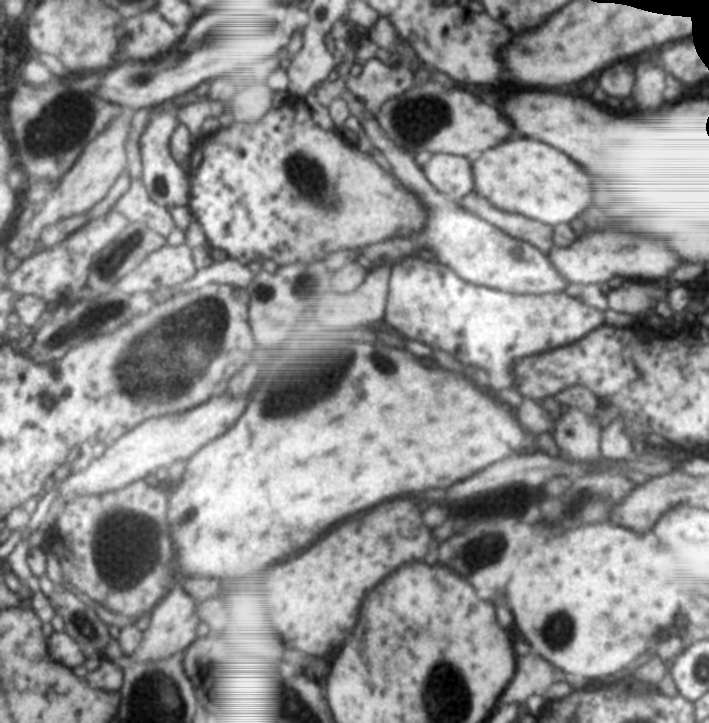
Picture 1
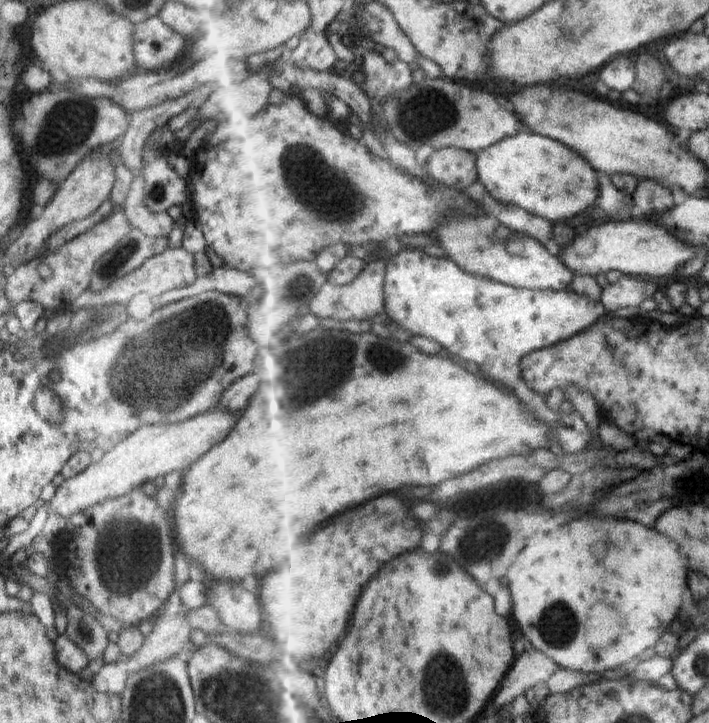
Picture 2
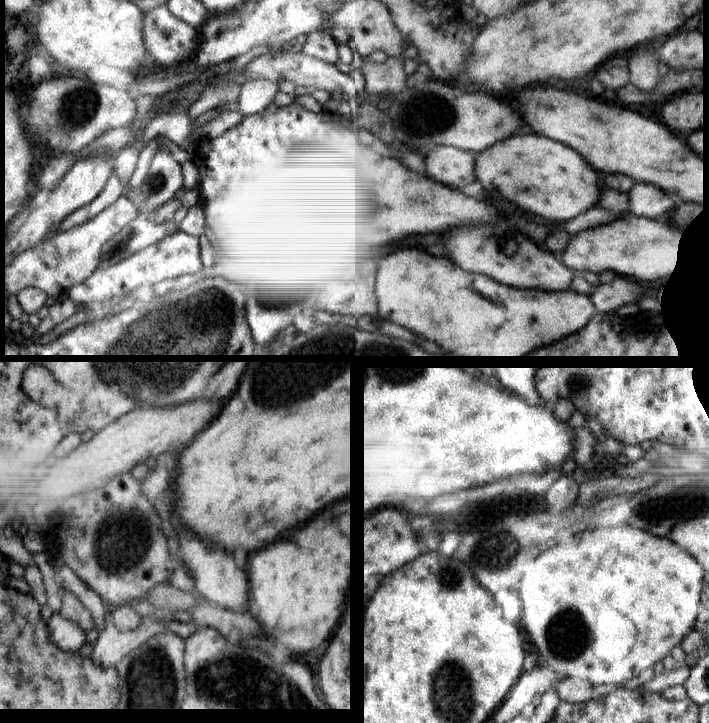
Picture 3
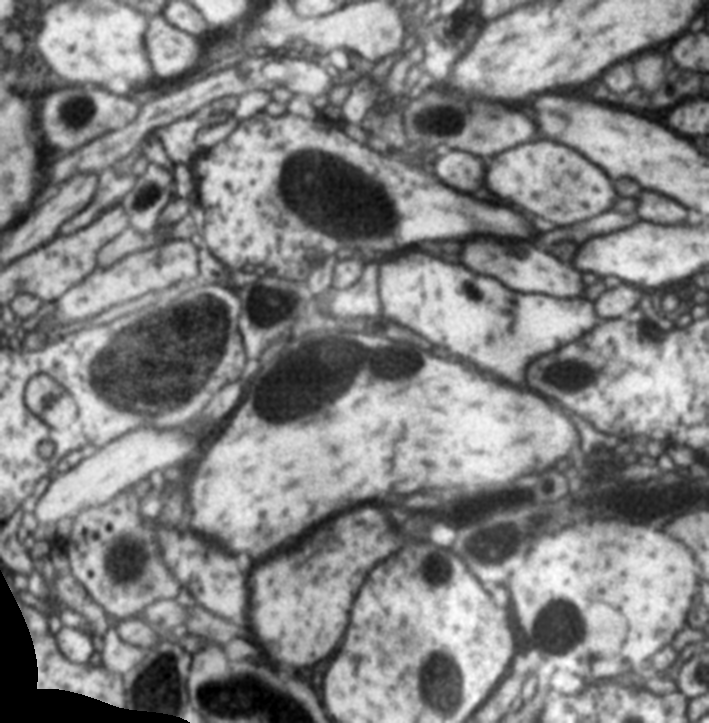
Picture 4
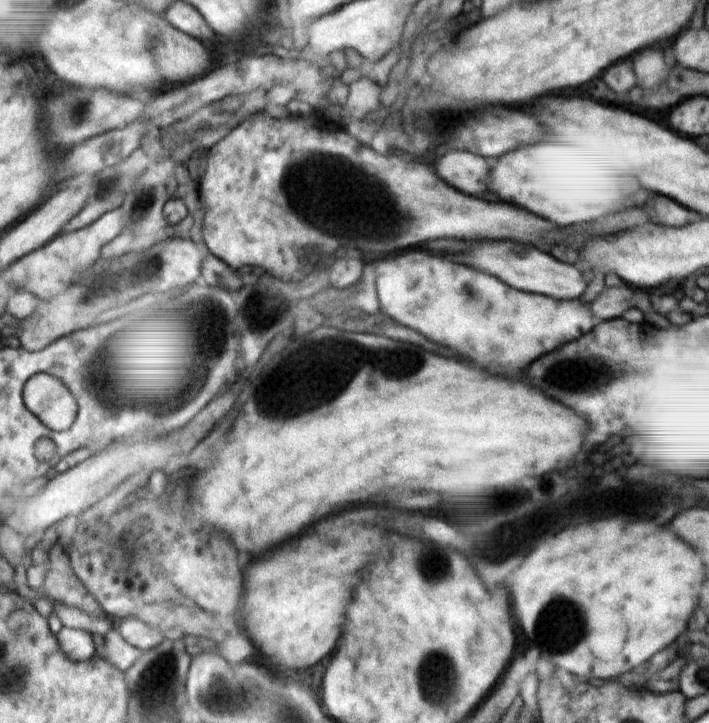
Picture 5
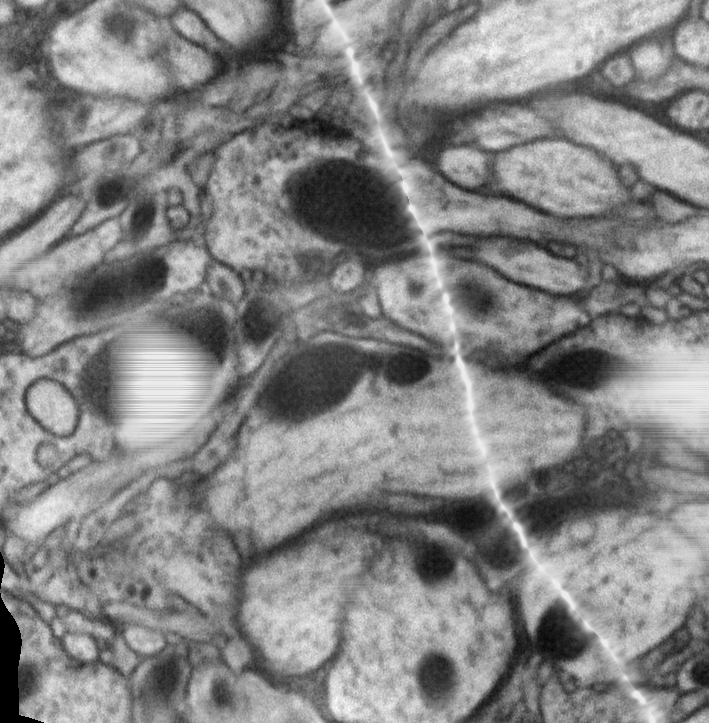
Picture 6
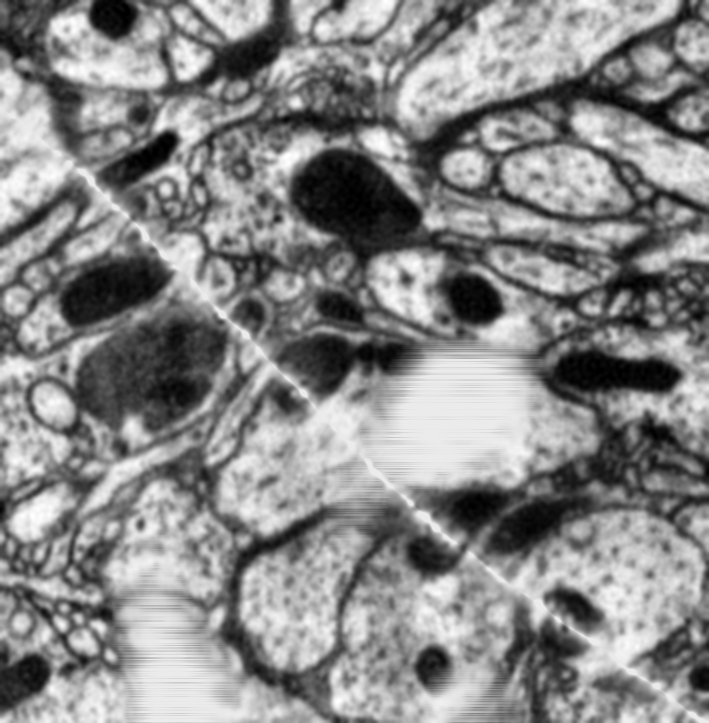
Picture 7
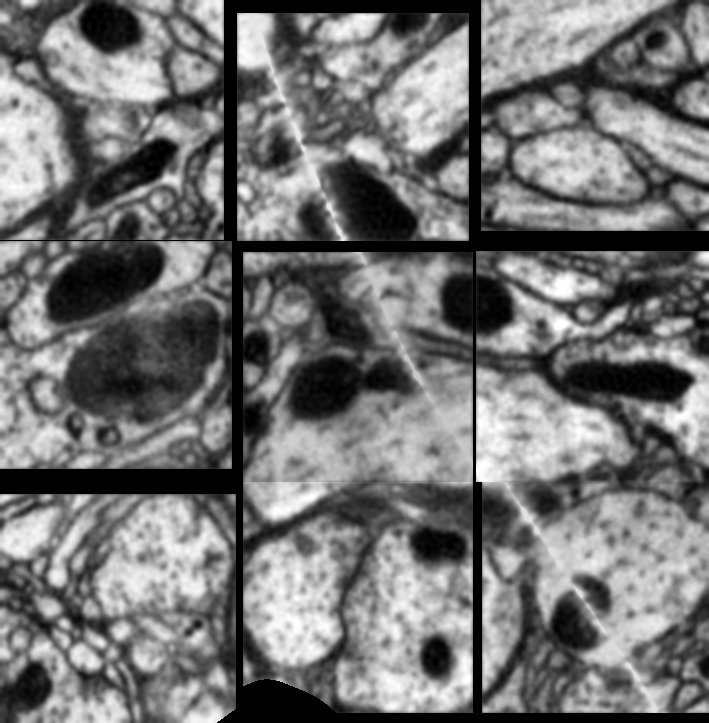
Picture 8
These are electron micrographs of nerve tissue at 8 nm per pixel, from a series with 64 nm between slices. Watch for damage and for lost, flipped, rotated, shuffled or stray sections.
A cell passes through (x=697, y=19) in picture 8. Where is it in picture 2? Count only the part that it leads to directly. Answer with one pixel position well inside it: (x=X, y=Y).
(x=689, y=55)

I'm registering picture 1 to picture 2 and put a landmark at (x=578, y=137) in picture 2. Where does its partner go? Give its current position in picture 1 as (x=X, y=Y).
(x=579, y=143)

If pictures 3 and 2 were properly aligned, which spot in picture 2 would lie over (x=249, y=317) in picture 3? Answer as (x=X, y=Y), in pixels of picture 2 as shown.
(x=247, y=329)

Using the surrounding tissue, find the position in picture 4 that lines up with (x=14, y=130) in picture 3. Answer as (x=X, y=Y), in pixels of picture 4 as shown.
(x=9, y=137)

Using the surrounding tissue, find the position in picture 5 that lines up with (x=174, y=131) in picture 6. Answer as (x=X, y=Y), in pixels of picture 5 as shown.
(x=172, y=125)

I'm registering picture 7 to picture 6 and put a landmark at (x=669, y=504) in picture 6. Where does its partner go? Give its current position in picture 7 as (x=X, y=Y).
(x=667, y=507)

